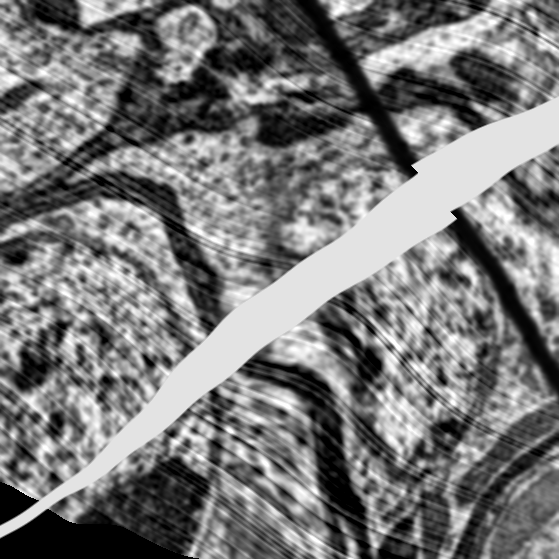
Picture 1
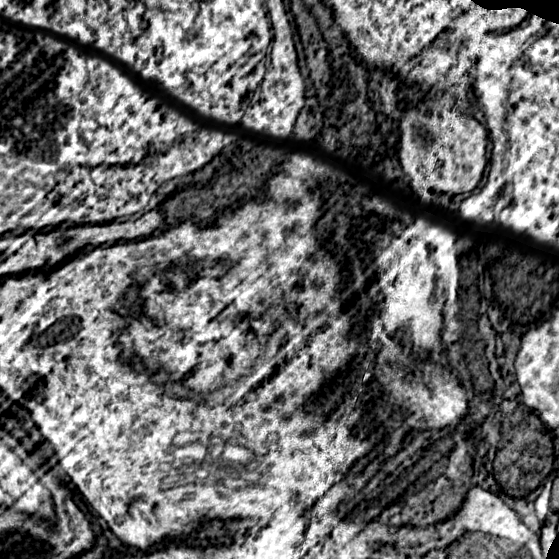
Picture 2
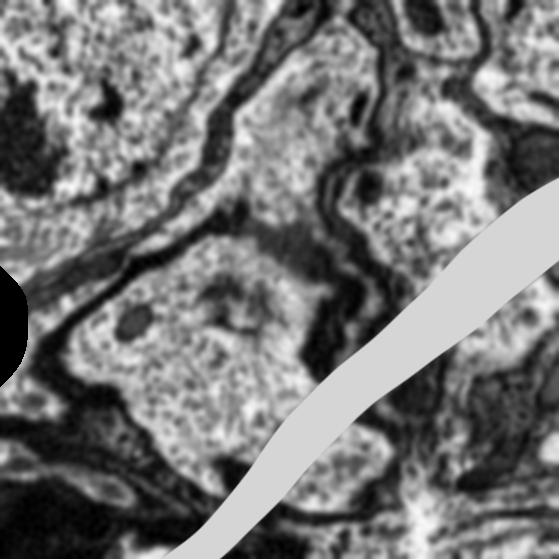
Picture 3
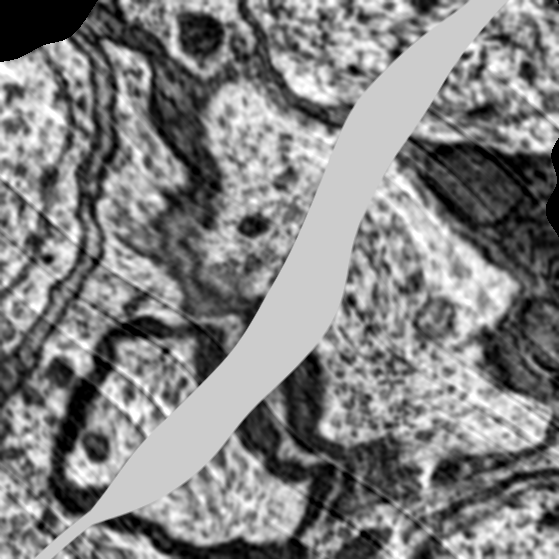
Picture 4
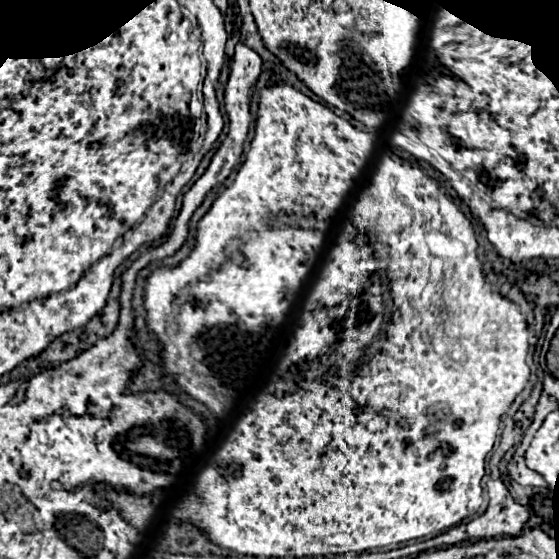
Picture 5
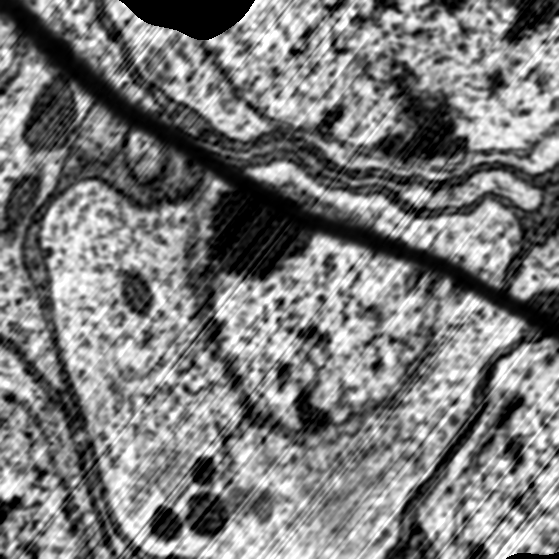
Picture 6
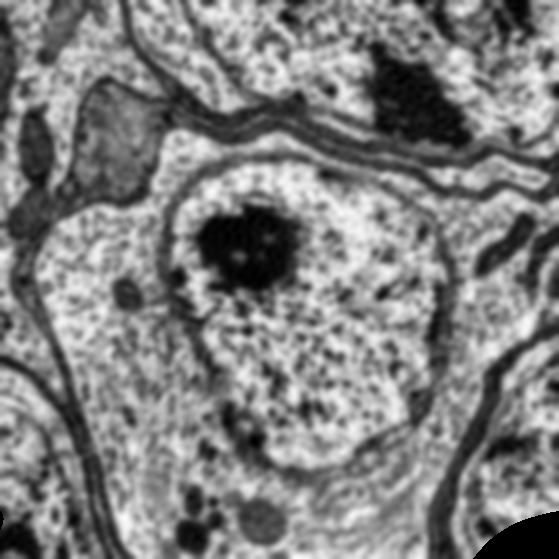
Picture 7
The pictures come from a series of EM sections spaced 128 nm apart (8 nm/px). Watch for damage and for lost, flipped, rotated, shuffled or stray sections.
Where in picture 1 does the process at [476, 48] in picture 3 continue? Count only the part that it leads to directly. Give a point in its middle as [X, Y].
[189, 32]

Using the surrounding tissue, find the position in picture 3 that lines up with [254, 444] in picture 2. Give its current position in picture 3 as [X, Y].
[377, 444]

